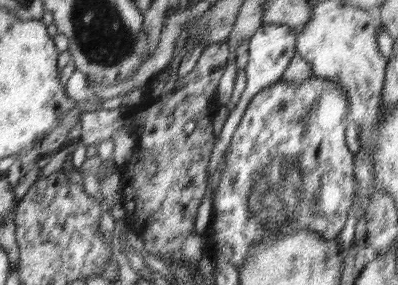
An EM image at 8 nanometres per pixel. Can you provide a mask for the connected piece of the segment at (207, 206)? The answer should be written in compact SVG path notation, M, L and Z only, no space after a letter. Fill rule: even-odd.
M283 24L260 25L257 28L257 31L255 31L255 33L250 37L248 64L244 71L246 73L246 88L243 90L240 99L235 103L235 106L231 109L231 112L226 119L223 128L221 129L221 133L219 133L219 136L216 138L216 142L214 143L213 153L211 153L211 157L207 166L207 189L205 189L205 195L203 195L203 199L201 199L199 211L197 211L197 217L195 218L195 223L193 226L193 232L196 234L203 235L211 220L213 202L213 174L215 171L217 171L217 167L219 167L221 160L223 160L223 152L228 149L233 132L235 131L235 128L237 127L237 124L239 123L247 104L251 101L251 98L254 95L257 95L257 93L260 92L260 90L280 81L282 78L281 75L285 73L285 70L287 67L289 67L289 62L292 60L292 57L295 54L295 42L296 35L294 33L294 28L290 25Z

